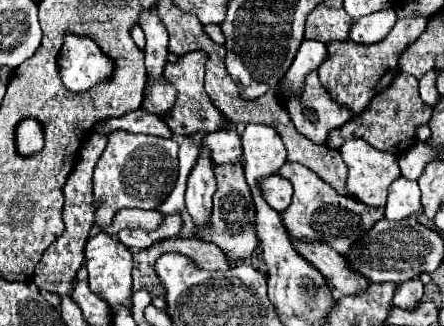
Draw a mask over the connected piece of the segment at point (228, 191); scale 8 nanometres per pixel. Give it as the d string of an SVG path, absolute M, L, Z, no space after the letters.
M226 164L226 166L216 166L214 172L216 172L216 192L212 198L210 226L194 228L194 238L216 244L228 256L230 262L250 258L254 248L258 246L258 234L256 234L256 208L244 178L244 170L240 164L230 164L230 166Z

